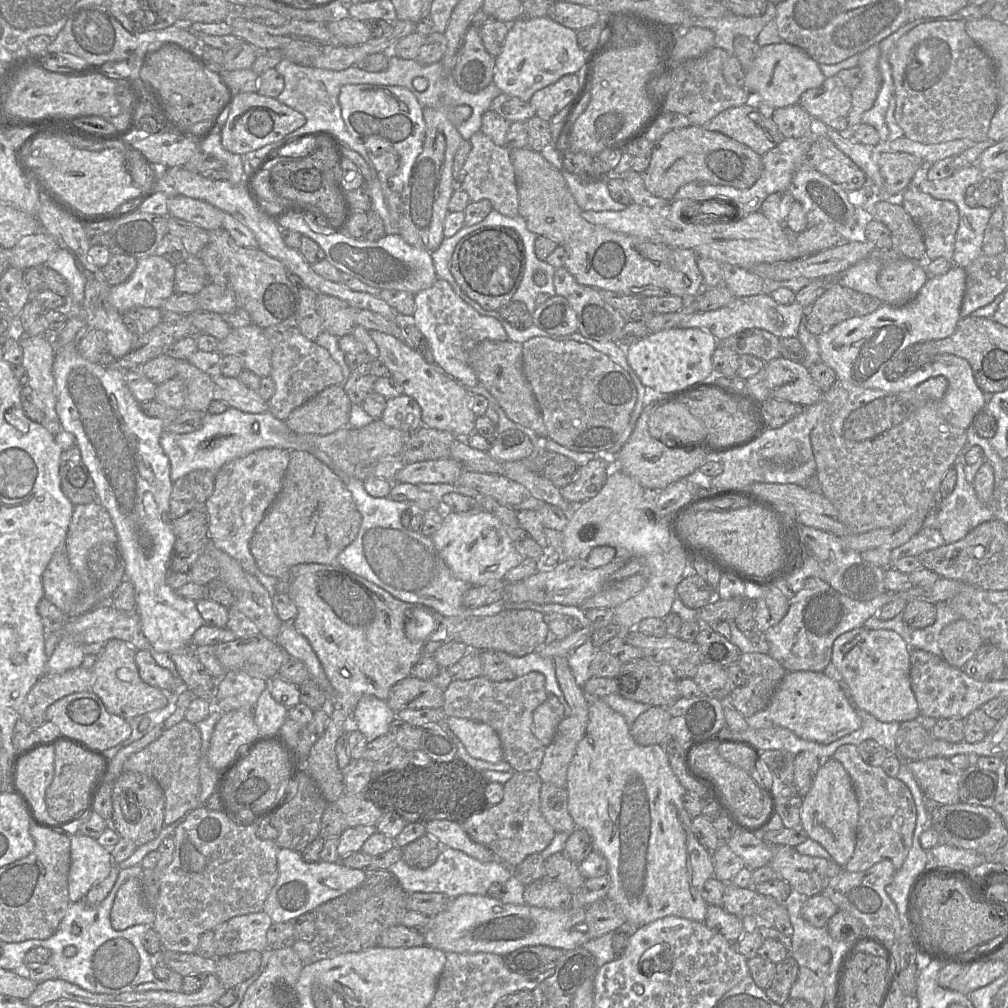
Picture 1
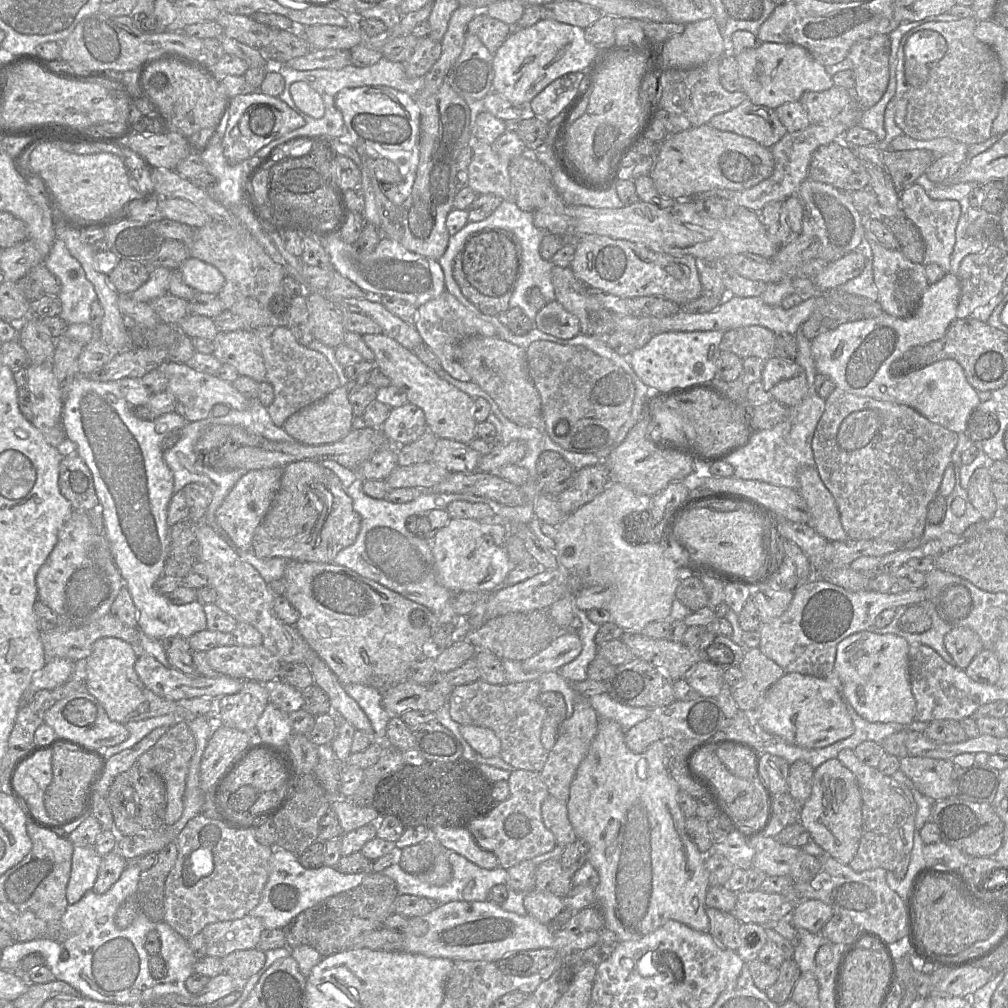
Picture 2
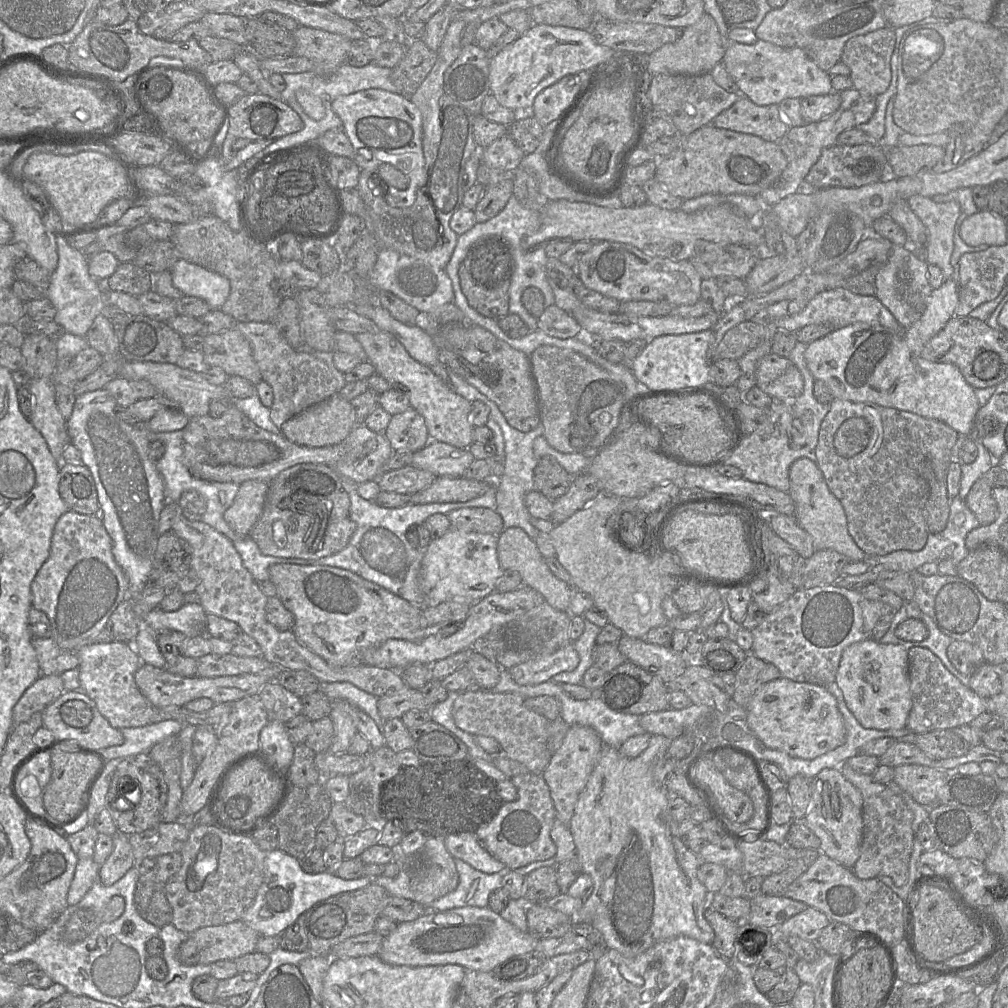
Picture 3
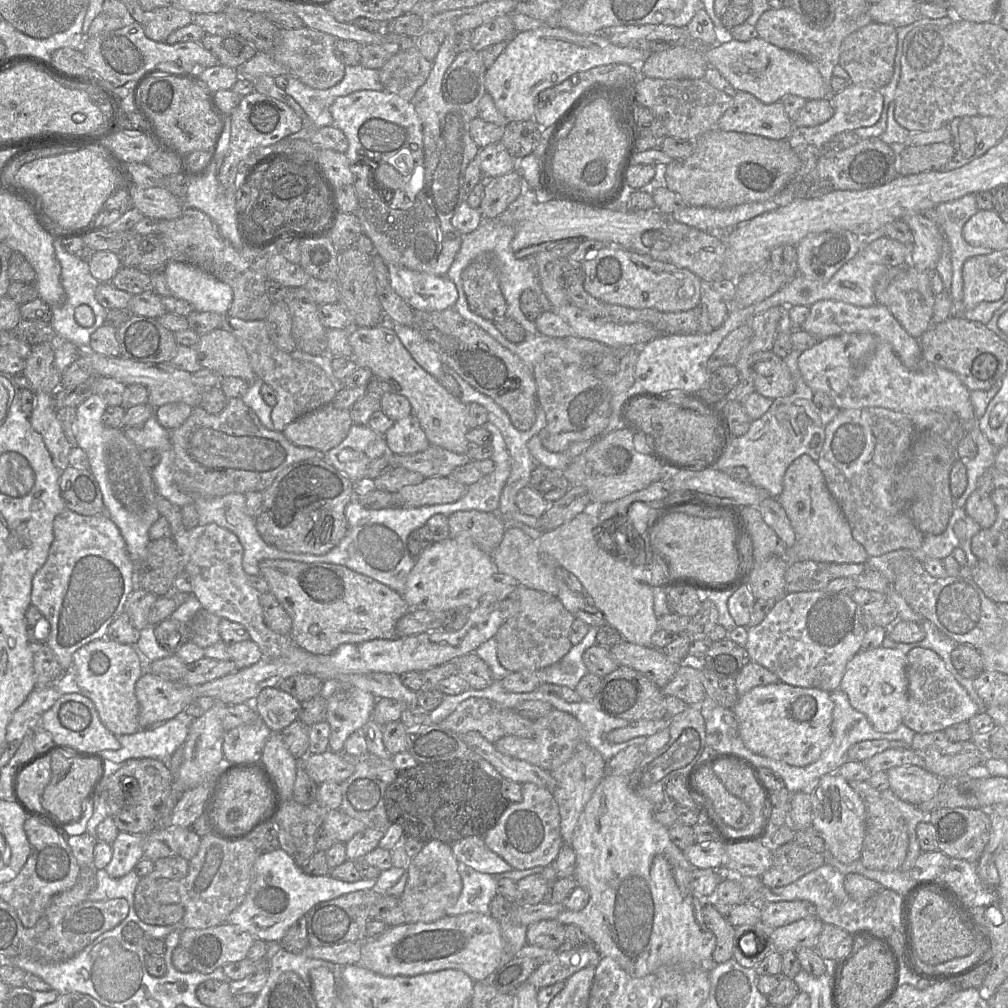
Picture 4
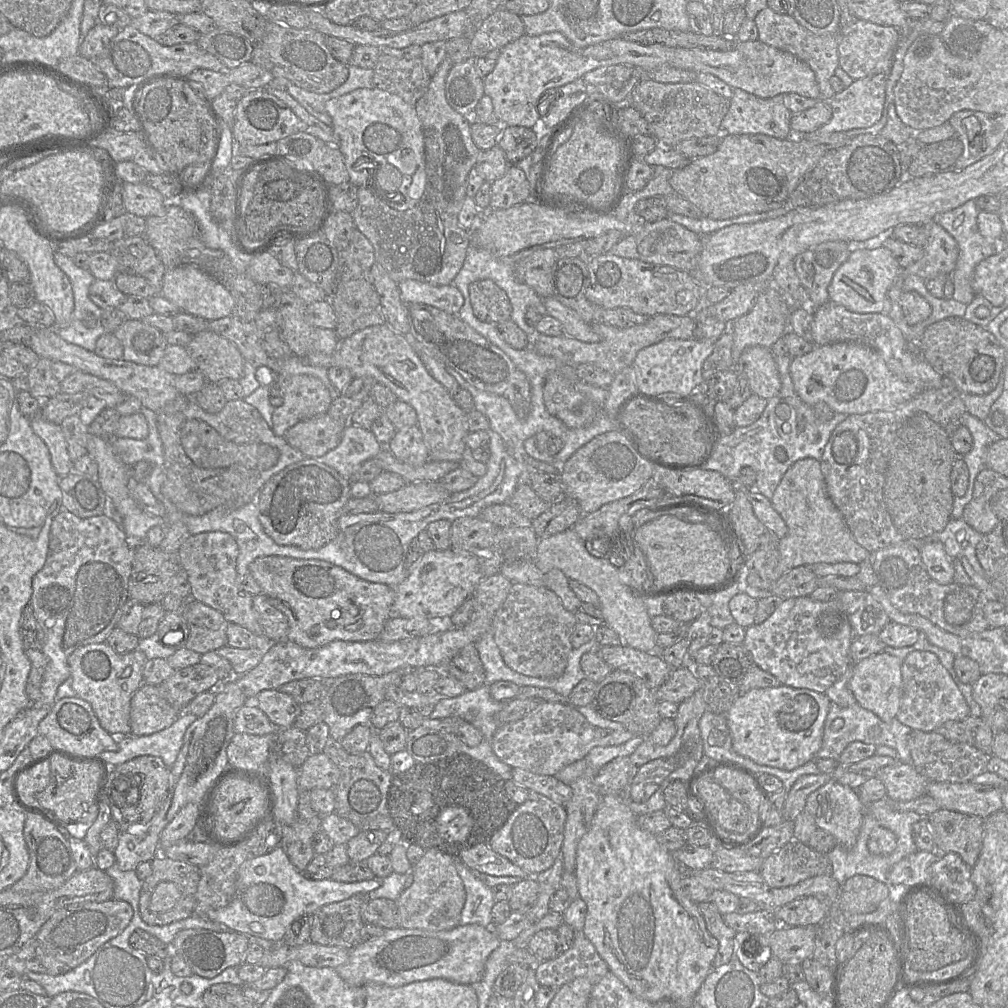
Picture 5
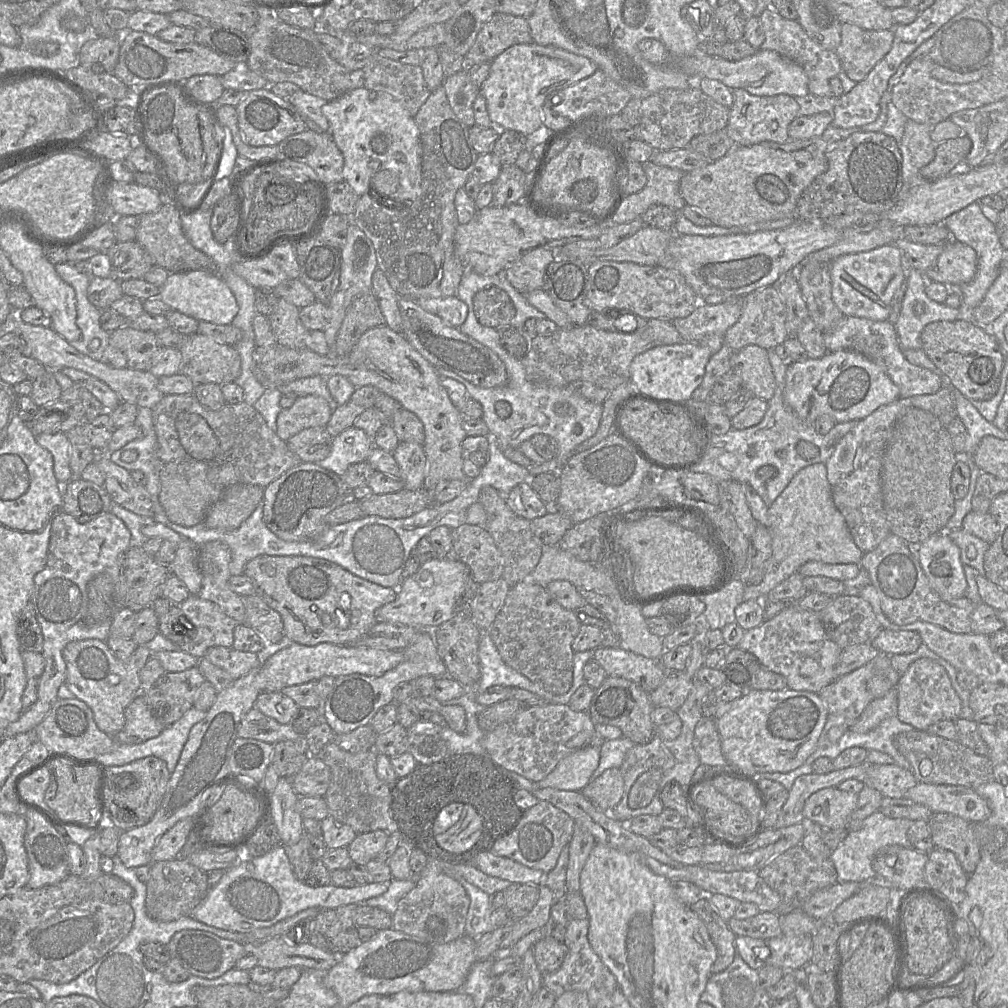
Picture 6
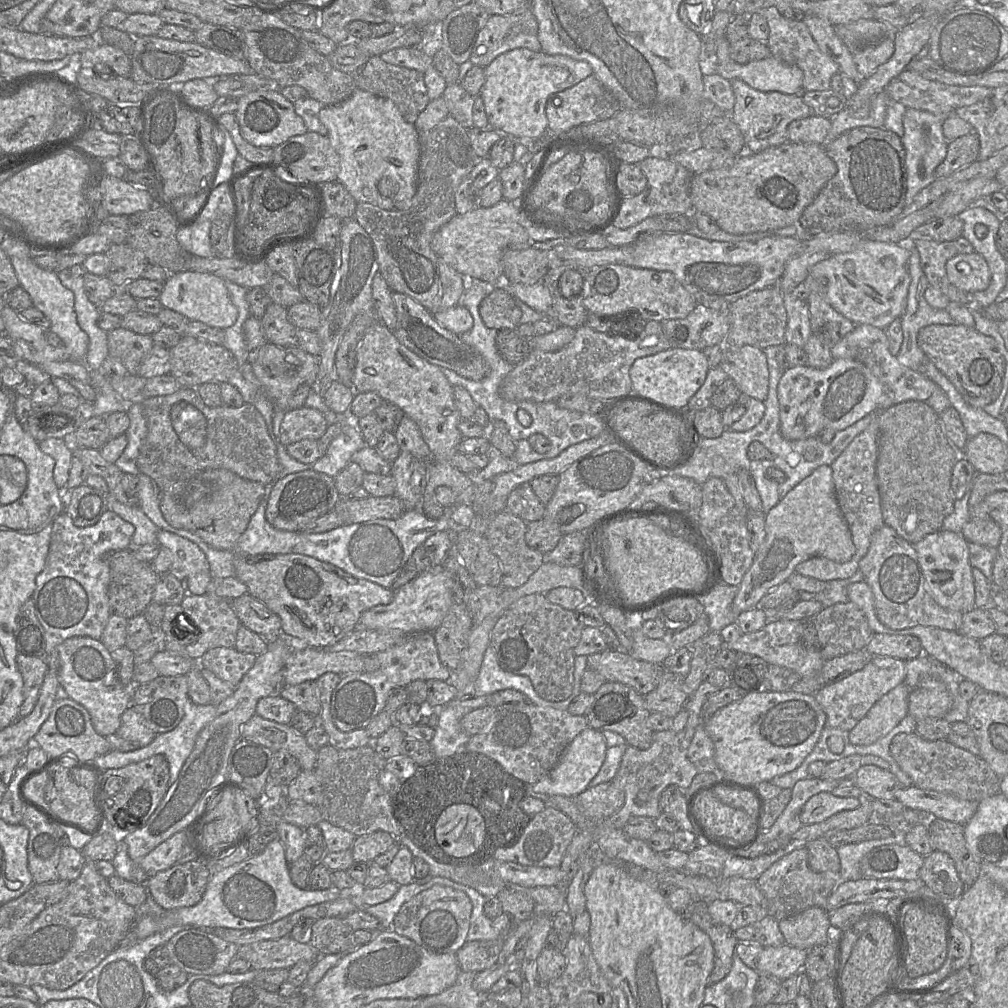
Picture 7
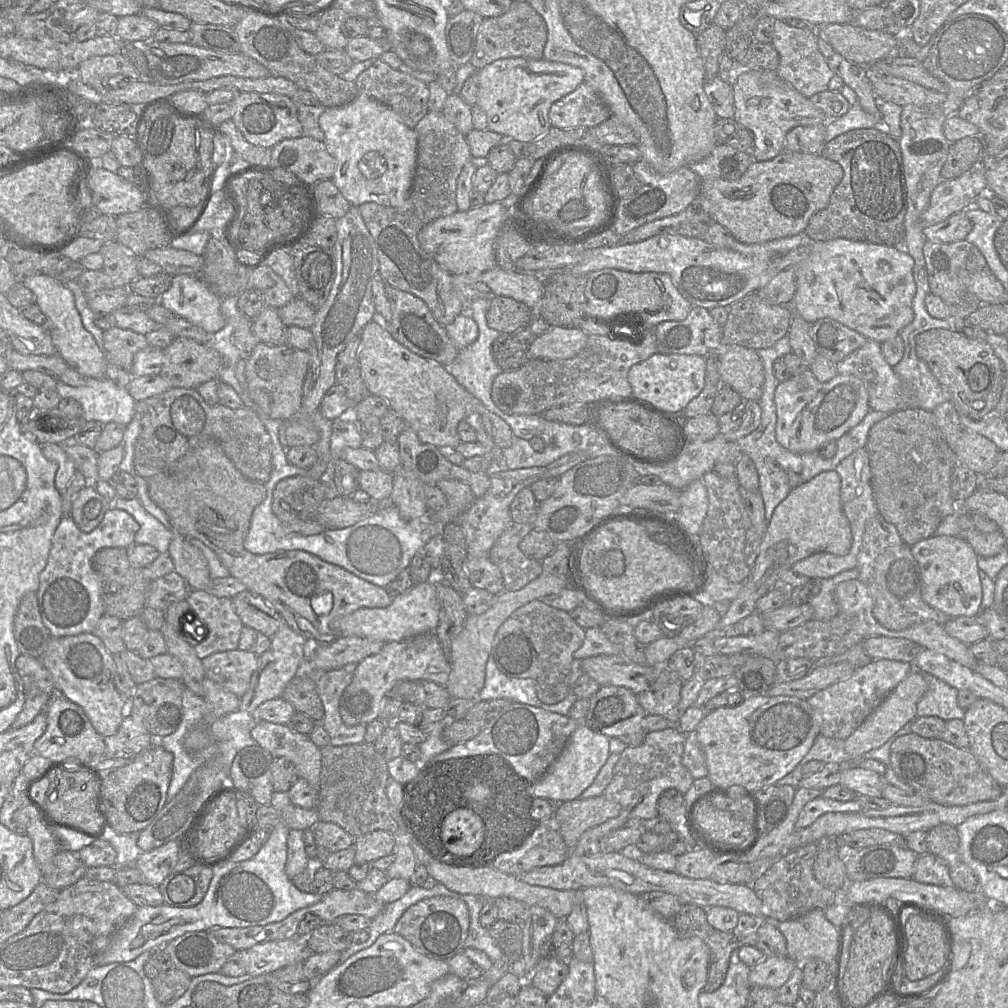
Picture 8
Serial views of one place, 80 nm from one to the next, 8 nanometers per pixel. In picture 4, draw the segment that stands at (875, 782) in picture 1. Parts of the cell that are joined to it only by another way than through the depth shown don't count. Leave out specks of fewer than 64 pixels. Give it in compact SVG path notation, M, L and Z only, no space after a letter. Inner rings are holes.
M848 781L859 794L866 809L866 832L860 860L869 869L893 871L903 864L908 850L909 838L906 821L902 813L886 800L881 792L868 781Z

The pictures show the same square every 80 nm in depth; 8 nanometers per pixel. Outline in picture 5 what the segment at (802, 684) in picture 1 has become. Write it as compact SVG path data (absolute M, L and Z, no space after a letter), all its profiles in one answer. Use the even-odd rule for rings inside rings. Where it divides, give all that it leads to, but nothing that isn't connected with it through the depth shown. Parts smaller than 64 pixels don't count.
M785 685L742 692L725 714L733 750L759 765L787 771L803 766L821 748L831 705L825 693Z

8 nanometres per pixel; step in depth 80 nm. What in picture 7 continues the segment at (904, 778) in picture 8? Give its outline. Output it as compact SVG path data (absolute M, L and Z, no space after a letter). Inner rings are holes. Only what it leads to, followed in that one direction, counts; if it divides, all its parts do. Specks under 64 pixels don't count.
M916 732L900 733L890 743L890 754L918 788L947 793L974 802L1001 793L1000 777L985 760L946 739L926 740Z

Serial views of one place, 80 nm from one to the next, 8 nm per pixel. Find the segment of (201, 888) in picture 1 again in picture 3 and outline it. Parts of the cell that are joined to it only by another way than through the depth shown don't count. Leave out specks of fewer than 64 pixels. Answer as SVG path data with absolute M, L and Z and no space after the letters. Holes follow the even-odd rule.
M211 825L191 827L180 851L182 866L165 886L172 908L171 924L190 935L194 931L240 920L263 881L266 852L250 836L232 835Z

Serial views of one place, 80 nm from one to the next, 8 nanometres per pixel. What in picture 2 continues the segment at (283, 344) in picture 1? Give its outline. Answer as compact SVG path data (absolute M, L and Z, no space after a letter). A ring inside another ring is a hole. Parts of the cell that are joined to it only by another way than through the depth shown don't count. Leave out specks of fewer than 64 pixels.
M262 326L253 330L266 368L266 381L274 391L273 402L267 407L273 423L282 427L294 413L327 396L340 386L339 378L326 357L297 342L288 327Z

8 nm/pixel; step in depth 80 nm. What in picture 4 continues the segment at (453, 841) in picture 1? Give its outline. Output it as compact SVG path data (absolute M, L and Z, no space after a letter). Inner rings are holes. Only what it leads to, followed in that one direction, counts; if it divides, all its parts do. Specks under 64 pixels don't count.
M470 835L451 845L452 852L458 862L486 874L500 874L514 868L503 858L491 851L485 841Z

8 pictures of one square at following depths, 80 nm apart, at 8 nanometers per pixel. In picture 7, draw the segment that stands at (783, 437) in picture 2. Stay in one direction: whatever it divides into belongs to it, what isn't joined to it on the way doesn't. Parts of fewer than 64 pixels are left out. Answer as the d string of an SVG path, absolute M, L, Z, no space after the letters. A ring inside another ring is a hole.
M783 345L763 349L769 369L769 386L767 398L763 401L765 413L759 424L745 432L726 429L718 438L694 440L678 466L661 472L689 478L702 485L712 477L723 478L728 474L737 473L740 469L746 469L755 481L756 489L762 501L762 512L766 515L782 497L808 477L816 468L822 465L832 465L854 438L868 427L874 414L869 414L846 429L836 432L829 443L822 443L817 437L801 440L785 439L780 432L780 412L777 396L778 383L784 373L776 360L780 348L783 348ZM770 468L776 469L770 470L772 471L770 477L773 480L766 476L766 472Z

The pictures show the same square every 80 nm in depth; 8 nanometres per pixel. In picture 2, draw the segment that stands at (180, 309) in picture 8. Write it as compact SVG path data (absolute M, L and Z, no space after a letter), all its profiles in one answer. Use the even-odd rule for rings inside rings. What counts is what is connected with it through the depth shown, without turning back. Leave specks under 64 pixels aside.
M193 257L186 259L178 270L185 284L197 293L218 295L225 283L218 269Z

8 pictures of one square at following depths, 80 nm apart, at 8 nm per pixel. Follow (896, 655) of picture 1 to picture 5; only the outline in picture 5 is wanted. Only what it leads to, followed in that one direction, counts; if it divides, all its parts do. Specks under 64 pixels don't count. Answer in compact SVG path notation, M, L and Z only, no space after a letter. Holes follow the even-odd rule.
M883 651L851 666L852 676L849 688L857 703L884 722L895 719L899 711L902 695L902 663L903 661L896 656Z

